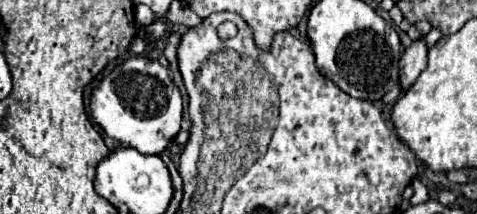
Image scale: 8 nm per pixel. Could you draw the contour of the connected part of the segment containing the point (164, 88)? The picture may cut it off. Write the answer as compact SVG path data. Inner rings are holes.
M130 57L114 67L94 89L90 109L94 121L108 137L144 155L160 155L166 151L182 127L182 95L178 87L172 83L168 69L146 57Z

